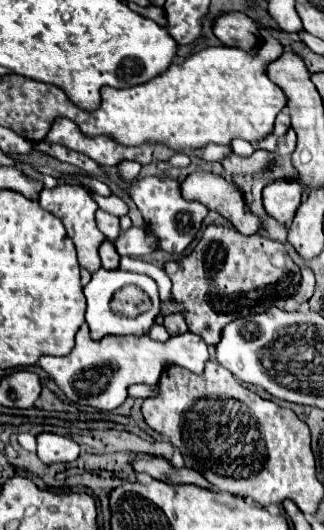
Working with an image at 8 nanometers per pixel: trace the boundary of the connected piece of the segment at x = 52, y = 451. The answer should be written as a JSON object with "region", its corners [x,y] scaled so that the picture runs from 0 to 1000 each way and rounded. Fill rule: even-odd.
{"region":[[[120,819],[114,823],[114,860],[139,875],[164,872],[225,872],[238,868],[250,845],[231,830],[176,823],[176,819]]]}

